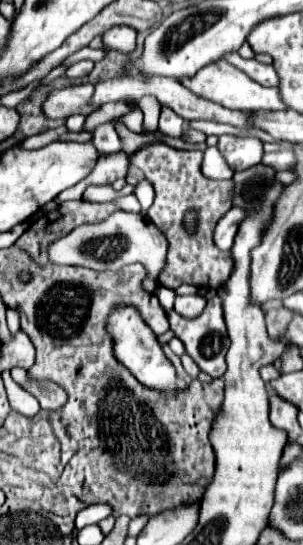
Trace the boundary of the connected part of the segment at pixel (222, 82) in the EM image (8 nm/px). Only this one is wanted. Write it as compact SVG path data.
M224 58L208 64L200 72L196 72L196 76L190 76L188 80L180 80L180 82L196 96L206 96L206 100L212 100L212 102L222 104L232 110L248 112L248 110L284 110L286 108L284 102L280 100L278 88L264 88L264 86L256 84L252 78L248 78L236 66L228 64Z

